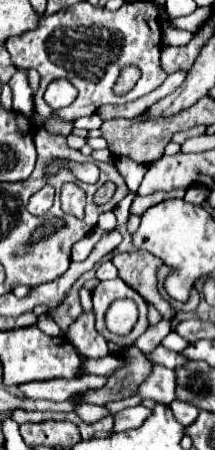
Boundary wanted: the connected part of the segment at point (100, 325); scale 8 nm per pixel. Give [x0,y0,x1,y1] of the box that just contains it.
[92,278,148,346]

